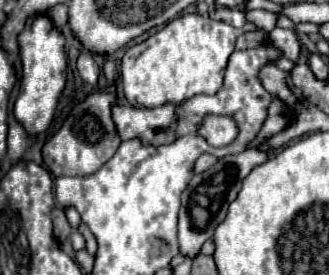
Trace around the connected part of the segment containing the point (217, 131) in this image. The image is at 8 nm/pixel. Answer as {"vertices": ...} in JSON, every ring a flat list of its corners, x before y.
{"vertices":[[209,115,203,121,201,137,205,137,209,141,209,145,213,145,213,147,229,145,237,137,237,125,231,117]]}

